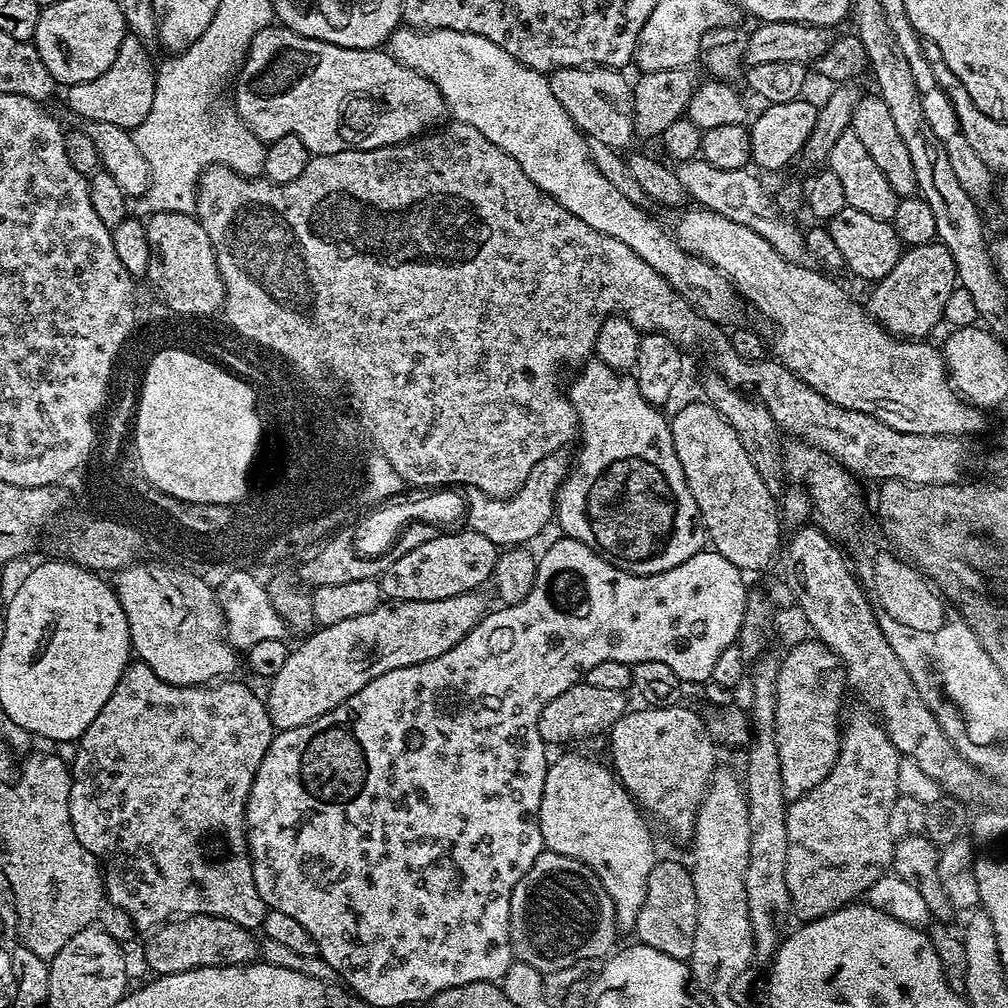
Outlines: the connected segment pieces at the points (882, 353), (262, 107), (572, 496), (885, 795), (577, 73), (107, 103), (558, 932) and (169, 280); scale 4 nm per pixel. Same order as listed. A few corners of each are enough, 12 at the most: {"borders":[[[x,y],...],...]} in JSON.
{"borders":[[[709,208],[676,220],[775,359],[894,430],[980,432],[939,347]],[[258,30],[234,107],[312,156],[406,144],[444,99],[380,48]],[[589,359],[561,533],[639,576],[706,544],[672,425]],[[871,711],[787,805],[786,886],[816,920],[891,869],[901,754]],[[558,68],[554,98],[587,138],[634,140],[632,84],[614,68]],[[125,35],[110,70],[67,85],[81,121],[129,130],[154,106],[156,68]],[[545,850],[514,886],[516,960],[547,974],[618,937],[606,886]],[[154,212],[147,281],[175,315],[217,313],[225,288],[195,215]]]}

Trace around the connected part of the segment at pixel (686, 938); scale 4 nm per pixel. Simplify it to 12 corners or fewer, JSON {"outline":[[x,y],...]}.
{"outline":[[657,859],[634,936],[670,958],[694,950],[692,873]]}

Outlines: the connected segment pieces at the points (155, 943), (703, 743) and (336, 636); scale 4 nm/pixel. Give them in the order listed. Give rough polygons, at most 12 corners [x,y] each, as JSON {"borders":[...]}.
{"borders":[[[217,916],[173,918],[151,933],[156,976],[251,964],[258,940]],[[640,706],[611,767],[645,813],[688,838],[718,745],[703,715]],[[479,591],[317,627],[270,678],[273,729],[462,642]]]}

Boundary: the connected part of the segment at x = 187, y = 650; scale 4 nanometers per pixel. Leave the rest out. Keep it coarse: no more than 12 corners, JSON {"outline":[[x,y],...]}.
{"outline":[[195,571],[114,576],[132,650],[158,678],[235,673],[217,589]]}

